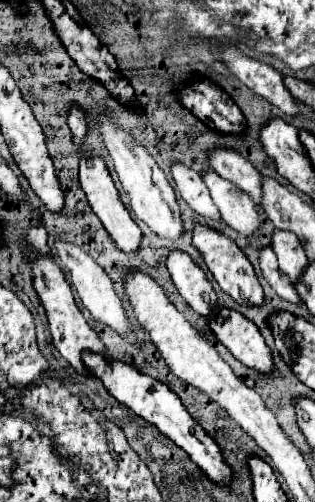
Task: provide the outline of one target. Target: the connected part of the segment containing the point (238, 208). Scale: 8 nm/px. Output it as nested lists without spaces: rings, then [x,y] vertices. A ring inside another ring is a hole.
[[[208,170],[202,180],[208,186],[222,220],[244,236],[254,234],[258,228],[258,210],[254,200],[236,184],[220,178],[214,170]]]

